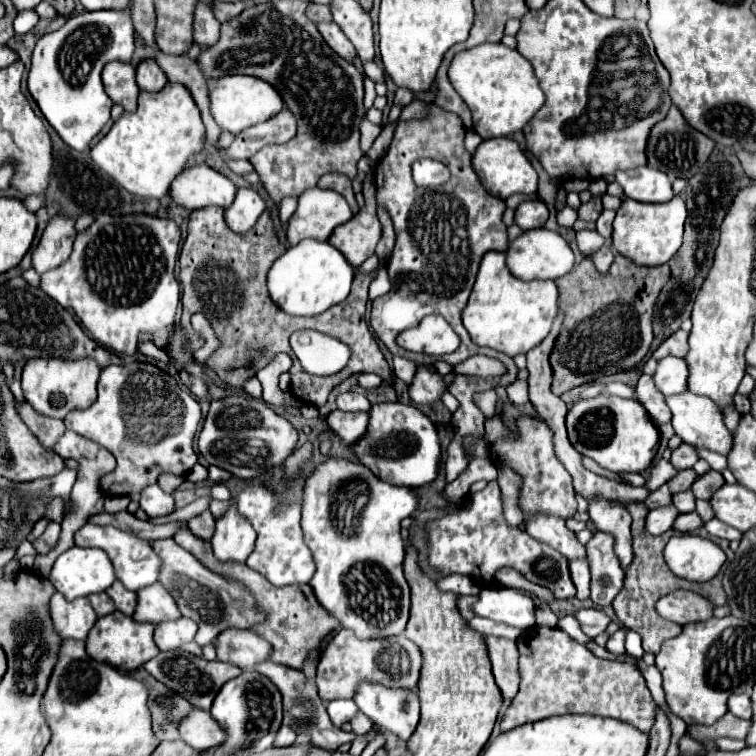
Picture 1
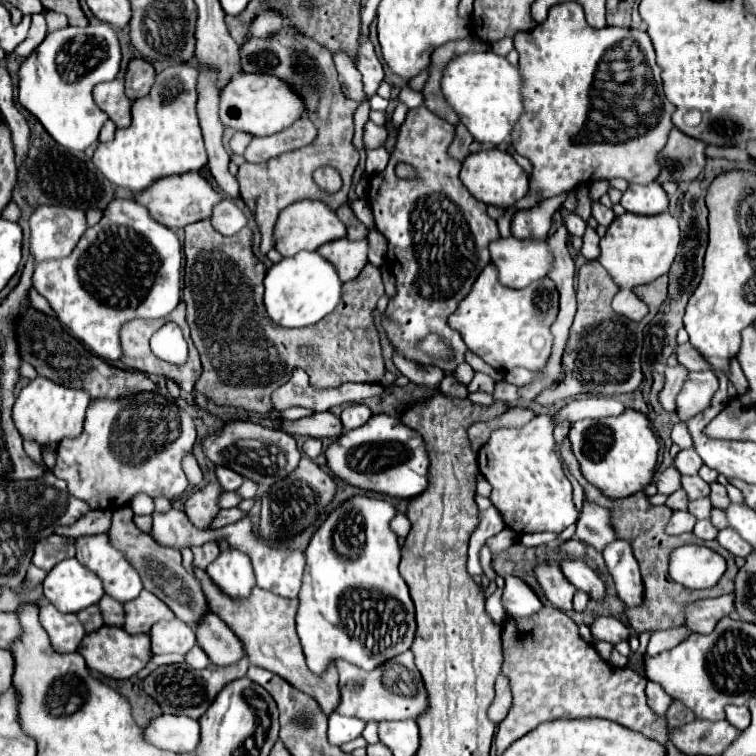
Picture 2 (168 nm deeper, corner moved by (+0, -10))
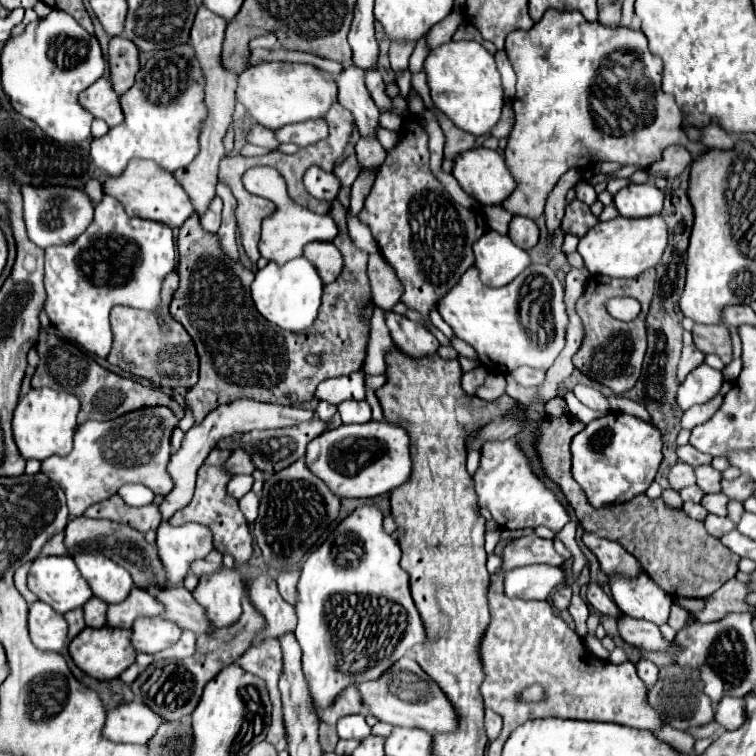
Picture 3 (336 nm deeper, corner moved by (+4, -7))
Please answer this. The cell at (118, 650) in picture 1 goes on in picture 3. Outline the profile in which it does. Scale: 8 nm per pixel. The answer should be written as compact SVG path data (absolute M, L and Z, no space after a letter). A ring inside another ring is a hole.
M84 628L68 646L74 664L96 680L114 680L136 660L136 648L132 646L132 632L122 628Z

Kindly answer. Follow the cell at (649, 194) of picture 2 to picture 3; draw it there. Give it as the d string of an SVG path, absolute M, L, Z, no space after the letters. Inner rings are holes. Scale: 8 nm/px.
M652 182L630 184L614 194L614 206L626 218L646 218L660 214L664 202L664 192Z

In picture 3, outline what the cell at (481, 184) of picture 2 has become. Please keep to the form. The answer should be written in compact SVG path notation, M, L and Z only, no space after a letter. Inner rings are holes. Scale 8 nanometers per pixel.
M472 148L466 152L460 152L454 158L454 178L458 180L460 188L476 198L480 204L502 204L516 188L516 180L508 166L504 164L504 156L498 150L488 150L488 148Z

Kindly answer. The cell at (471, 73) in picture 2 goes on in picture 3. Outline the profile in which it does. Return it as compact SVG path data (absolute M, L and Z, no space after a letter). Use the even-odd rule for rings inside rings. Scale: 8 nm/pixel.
M472 40L442 44L428 54L424 72L428 76L430 96L436 108L440 108L464 132L470 132L474 136L490 134L494 124L500 120L504 90L494 56L484 46Z

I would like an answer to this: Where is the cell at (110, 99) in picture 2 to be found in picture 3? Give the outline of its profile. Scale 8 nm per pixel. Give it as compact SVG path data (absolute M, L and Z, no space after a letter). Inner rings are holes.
M98 78L90 88L86 88L86 92L82 92L80 96L80 104L96 118L102 118L110 128L118 126L124 120L120 98L108 78Z

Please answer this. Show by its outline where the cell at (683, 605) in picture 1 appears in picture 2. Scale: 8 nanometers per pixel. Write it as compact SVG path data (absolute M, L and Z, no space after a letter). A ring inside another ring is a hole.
M734 595L694 601L686 607L686 625L694 633L710 633L714 625L734 609Z

